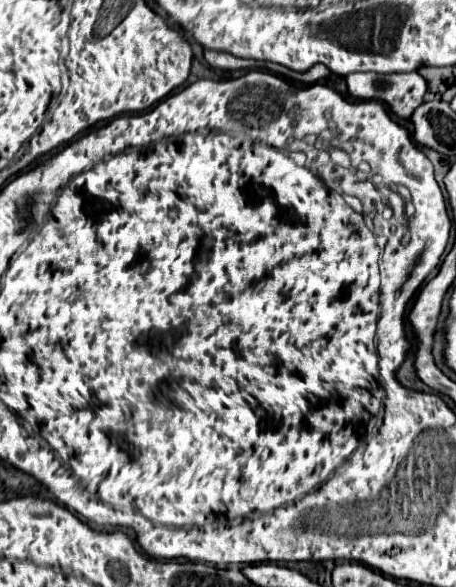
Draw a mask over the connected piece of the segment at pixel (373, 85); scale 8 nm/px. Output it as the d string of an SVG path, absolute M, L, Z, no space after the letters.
M352 73L346 77L348 93L356 99L384 101L398 117L408 119L422 105L428 91L420 73Z

